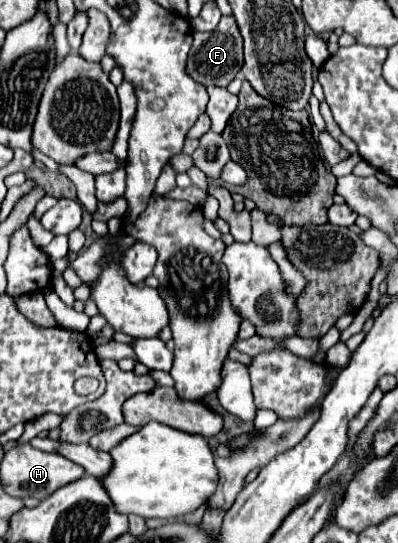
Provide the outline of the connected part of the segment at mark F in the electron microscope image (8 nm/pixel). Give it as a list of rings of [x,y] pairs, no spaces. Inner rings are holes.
[[[221,17],[219,25],[211,33],[193,33],[193,47],[189,51],[187,73],[201,85],[209,87],[227,87],[243,65],[243,39],[239,35],[239,27],[235,17]]]

